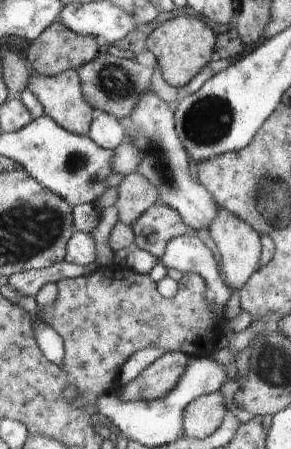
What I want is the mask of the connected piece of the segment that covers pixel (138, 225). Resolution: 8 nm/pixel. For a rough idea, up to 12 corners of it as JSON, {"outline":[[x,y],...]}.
{"outline":[[155,202],[132,224],[134,243],[158,260],[167,242],[192,234],[172,207]]}

